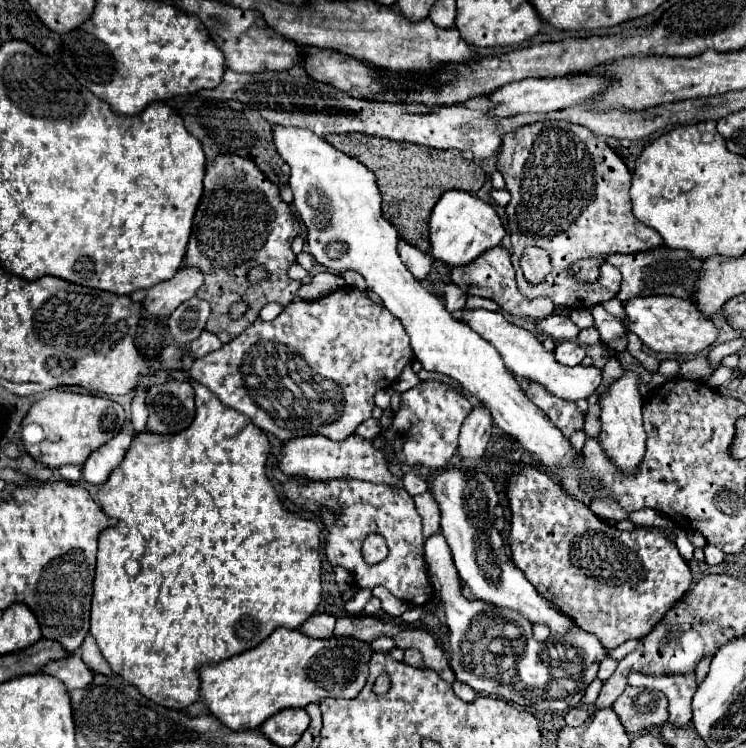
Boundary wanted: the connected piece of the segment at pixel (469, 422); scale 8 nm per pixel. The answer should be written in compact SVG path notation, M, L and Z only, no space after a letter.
M477 406L469 412L459 434L459 456L463 466L477 466L485 452L493 430L493 418L485 406Z

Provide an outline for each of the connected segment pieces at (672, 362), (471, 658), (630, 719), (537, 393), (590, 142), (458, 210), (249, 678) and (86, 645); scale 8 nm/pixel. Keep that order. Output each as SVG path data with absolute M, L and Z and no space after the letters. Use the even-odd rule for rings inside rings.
M670 358L662 361L660 363L659 371L661 373L665 373L666 371L666 378L676 378L679 374L680 364L676 358Z
M441 534L425 542L425 558L431 570L431 584L439 592L445 610L451 650L449 666L459 682L483 696L497 696L523 706L533 714L567 712L581 704L587 686L597 676L601 658L609 654L593 634L577 628L565 636L551 634L545 642L537 642L531 622L517 610L469 600L461 594L459 576Z
M627 686L611 706L627 732L641 732L667 724L667 698L651 688Z
M529 382L525 394L529 396L531 402L535 402L549 416L549 420L563 432L565 438L571 438L573 432L577 432L577 430L583 428L585 414L577 408L575 402L561 400L561 398L553 396L551 392L547 392L537 382ZM533 396L535 396L535 400L533 400Z
M563 120L521 126L503 136L495 166L503 174L505 188L511 194L511 202L505 206L513 246L511 262L517 276L517 288L527 300L547 296L555 306L597 306L617 296L621 272L605 262L599 282L579 284L565 274L571 262L587 256L635 254L659 248L663 244L655 230L649 230L645 224L633 218L629 168L605 144L605 140L599 140L585 126ZM527 246L547 250L551 258L553 268L547 280L537 286L529 286L525 282L519 266L519 258Z
M447 192L435 206L429 218L429 242L431 258L441 262L447 268L471 264L485 250L491 250L501 244L505 228L495 212L495 208L469 192Z
M277 628L265 642L255 646L253 650L239 654L237 658L229 658L221 664L201 668L201 696L211 714L217 716L225 726L229 726L231 730L249 730L261 726L269 716L285 708L305 708L307 704L321 702L325 698L355 698L367 684L371 654L371 644L357 638L331 636L319 640L305 636L301 630Z
M87 636L87 638L85 638L85 642L83 642L83 646L81 646L81 658L83 658L83 662L87 664L87 668L89 668L91 672L95 672L95 674L113 674L113 672L109 670L109 664L107 664L105 658L101 656L97 644L93 642L93 636Z

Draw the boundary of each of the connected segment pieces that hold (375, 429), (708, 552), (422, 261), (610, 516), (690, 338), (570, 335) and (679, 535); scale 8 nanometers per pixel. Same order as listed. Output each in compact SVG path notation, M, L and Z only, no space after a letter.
M369 418L369 420L365 420L361 426L357 426L357 434L359 436L365 436L365 438L369 438L369 440L373 440L377 434L379 434L379 420L375 420L375 418Z
M707 544L703 548L703 552L705 552L705 562L709 566L717 566L717 564L721 564L725 560L725 552L719 550L719 548L715 548L715 546L711 546L711 544Z
M399 240L399 256L403 260L403 264L409 268L409 272L417 278L417 280L425 280L429 276L429 256L421 250L417 250L415 246L411 248L407 242Z
M593 500L591 502L591 512L599 518L605 516L609 522L627 520L627 512L621 510L621 506L615 504L615 500Z
M675 296L631 298L625 304L625 312L629 316L629 330L635 332L641 338L641 342L653 352L683 354L683 356L701 354L717 340L719 334L713 320L695 310L695 304L691 300L681 300Z
M551 314L549 318L537 320L539 330L549 334L553 340L575 340L579 334L579 328L571 322L569 316L561 314Z
M678 531L676 533L675 544L679 550L681 556L687 561L691 561L693 558L694 546L687 538L687 533L684 531Z

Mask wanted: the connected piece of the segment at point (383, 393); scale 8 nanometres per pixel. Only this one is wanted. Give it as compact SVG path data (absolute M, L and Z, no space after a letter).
M385 388L379 390L375 394L375 404L379 406L379 408L383 408L383 410L390 410L391 409L391 396L394 390L392 388Z

